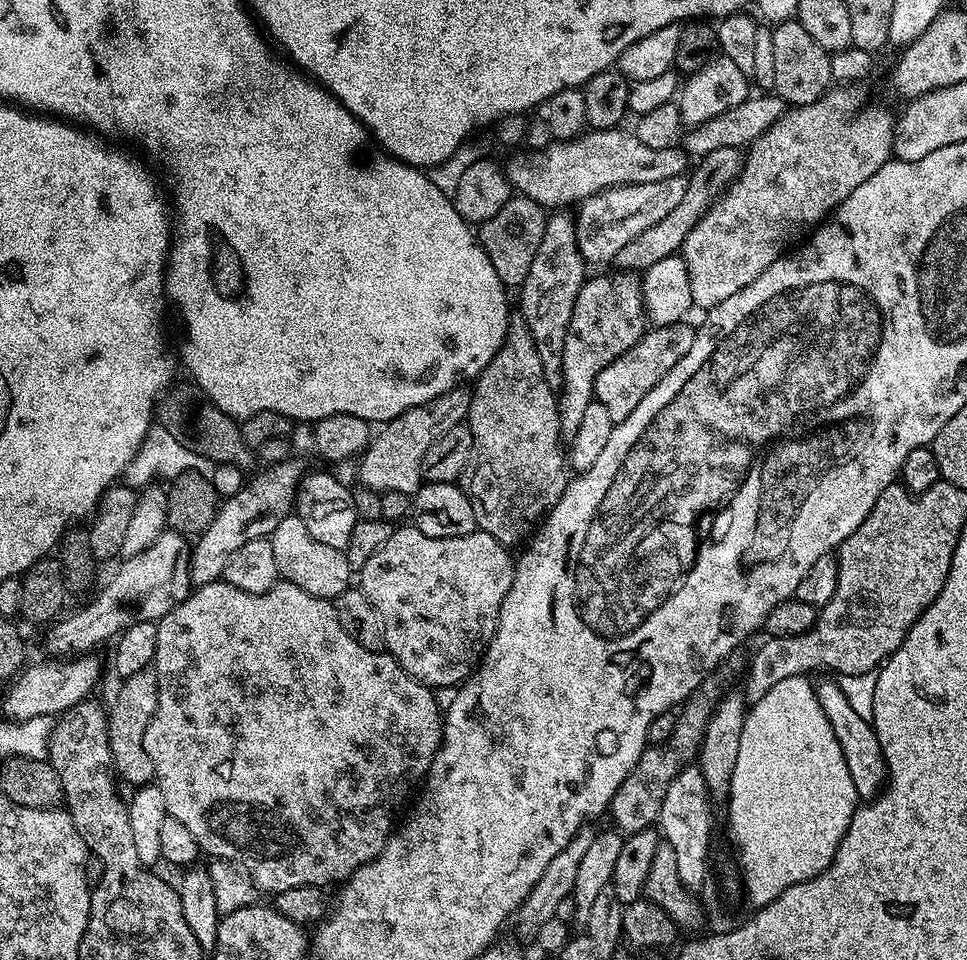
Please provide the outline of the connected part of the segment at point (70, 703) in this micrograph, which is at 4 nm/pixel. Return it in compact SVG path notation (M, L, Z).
M80 654L67 662L48 662L29 665L11 685L13 688L4 700L4 712L8 715L5 717L9 721L63 715L76 704L83 703L92 694L100 678L100 664L92 654Z

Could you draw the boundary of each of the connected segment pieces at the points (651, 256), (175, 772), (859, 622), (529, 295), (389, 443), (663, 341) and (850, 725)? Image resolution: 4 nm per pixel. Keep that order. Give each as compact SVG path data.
M727 148L726 150L714 150L706 154L699 161L700 164L691 169L690 179L686 186L686 194L682 194L682 202L662 218L662 222L654 222L650 230L642 230L634 242L626 242L622 250L618 250L614 264L617 269L631 270L636 274L647 272L654 262L662 262L662 258L677 255L681 251L683 244L686 242L686 234L694 230L696 223L708 213L709 208L728 191L732 181L740 177L740 170L743 168L745 157L741 149Z
M222 578L212 581L209 584L197 587L184 601L180 604L175 604L174 610L170 610L162 619L157 620L156 633L158 634L158 642L156 643L154 669L156 668L156 680L160 683L160 689L154 692L154 698L158 702L158 710L146 730L144 748L150 754L152 764L156 768L154 780L159 785L165 798L167 815L178 818L178 822L182 822L182 826L186 826L186 830L190 830L190 834L194 834L201 853L208 855L209 852L212 855L210 857L215 858L217 861L231 862L233 865L239 865L252 877L256 886L263 893L266 891L269 894L275 894L282 890L294 890L298 886L324 888L329 886L328 884L337 883L336 885L339 885L341 882L352 877L364 864L378 859L380 851L386 846L389 836L394 831L394 825L397 823L396 811L403 806L404 799L411 794L412 784L419 785L424 777L427 776L430 766L438 754L440 745L444 743L444 716L442 715L442 708L436 705L436 700L432 697L435 696L433 689L414 679L393 656L388 655L387 651L375 652L374 650L366 650L366 646L362 646L354 638L350 638L350 634L346 634L346 630L342 628L342 622L338 622L338 614L336 613L336 606L333 601L323 600L317 596L306 594L306 590L302 590L298 586L287 582L277 582L269 592L246 594L246 590L238 590L234 586L230 586Z
M897 482L878 494L878 502L874 502L862 526L840 543L834 598L819 609L813 628L802 636L765 639L765 644L753 654L748 682L742 688L742 695L749 705L758 703L762 694L778 686L782 678L811 673L811 668L819 664L844 676L864 676L867 672L875 673L889 656L896 653L916 619L932 605L934 598L938 598L947 578L944 575L944 552L940 552L940 548L932 552L932 532L924 532L924 528L932 528L932 524L924 524L924 520L932 520L932 492L929 490L913 494L903 483Z
M556 210L545 219L544 230L540 235L540 245L534 260L530 265L530 272L526 275L524 284L518 288L520 293L519 315L523 316L534 342L538 346L538 358L542 358L542 370L546 374L546 382L550 382L556 390L564 383L562 378L562 352L566 346L566 334L570 326L570 314L574 314L574 302L578 298L578 290L582 290L586 279L586 265L582 254L578 250L576 241L576 221L573 213L568 210Z
M461 386L440 395L428 404L412 407L398 418L389 421L383 427L385 429L375 435L359 459L361 482L372 490L378 490L377 493L380 494L398 491L413 495L423 481L422 458L446 430L467 419L471 404L471 391Z
M688 322L649 327L637 344L630 346L626 354L614 358L614 362L598 374L594 400L606 406L615 425L621 424L630 418L638 402L642 402L642 398L646 398L646 394L650 394L650 390L654 390L654 386L658 386L658 382L662 382L662 378L666 378L682 358L686 358L690 346L694 346L695 337L696 328Z
M824 680L815 685L816 697L827 721L834 730L834 736L842 747L843 757L846 758L846 766L850 771L851 781L854 782L857 797L864 800L872 800L878 796L887 781L887 768L881 743L878 742L876 731L872 728L871 721L856 710L845 692L832 680Z

